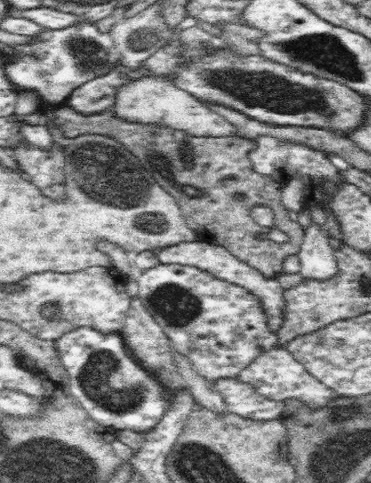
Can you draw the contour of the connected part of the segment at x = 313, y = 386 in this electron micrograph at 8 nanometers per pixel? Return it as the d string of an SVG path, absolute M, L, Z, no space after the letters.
M282 346L272 352L264 352L264 356L258 356L236 378L244 384L250 384L264 398L270 398L276 402L298 400L302 406L306 406L306 410L312 410L312 412L324 408L330 400L340 398L338 392L334 392L332 388L326 388L326 384L322 384L320 380L310 376L310 372L306 372L306 368L298 360L294 360L294 356L290 352L286 352L286 348L282 348Z

